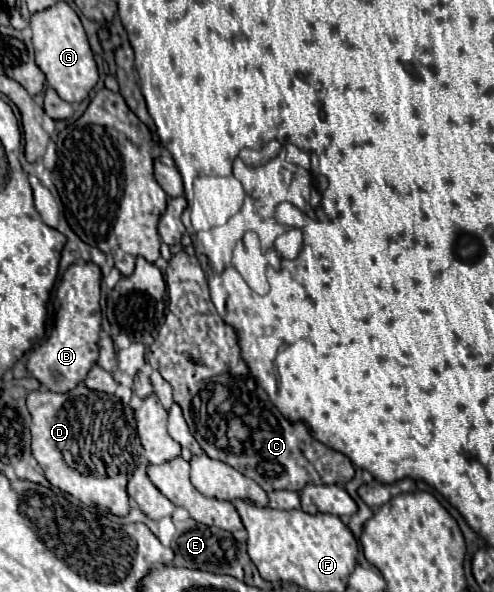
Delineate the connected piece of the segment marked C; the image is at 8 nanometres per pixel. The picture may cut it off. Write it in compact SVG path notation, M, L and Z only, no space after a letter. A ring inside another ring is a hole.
M186 252L174 254L166 268L166 286L168 286L168 314L164 318L164 326L160 328L156 340L150 346L150 352L146 354L146 362L152 368L156 368L150 374L154 394L160 398L166 410L174 402L182 408L186 416L186 424L190 426L190 432L198 440L202 450L210 458L222 460L232 468L236 468L238 472L242 472L244 476L252 478L266 492L270 490L300 492L308 482L346 484L348 480L352 480L354 476L352 462L344 454L316 442L306 430L306 426L300 426L300 432L296 432L294 424L276 410L276 406L268 400L266 392L252 380L252 374L240 356L238 340L234 336L232 326L228 326L218 316L210 300L206 276L196 256L188 256ZM310 454L314 454L318 460L314 462L314 468L310 466Z

